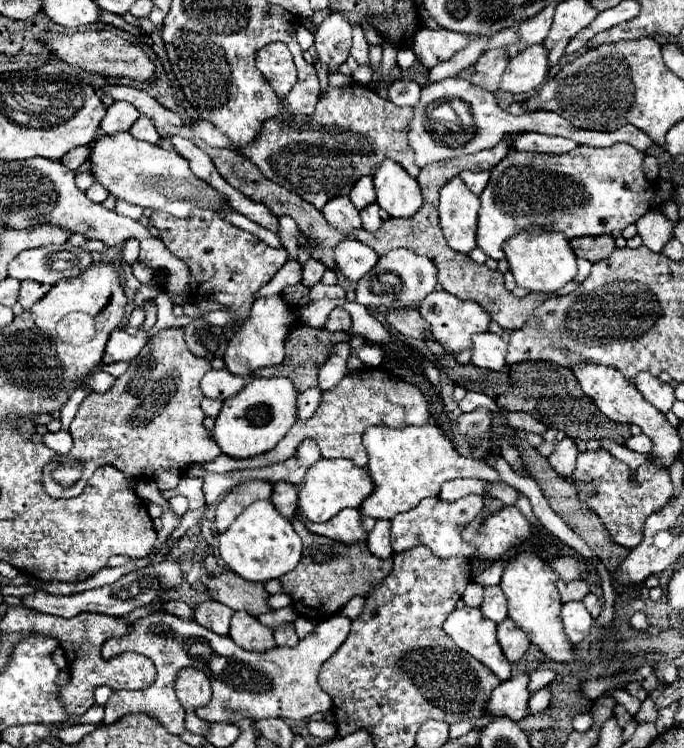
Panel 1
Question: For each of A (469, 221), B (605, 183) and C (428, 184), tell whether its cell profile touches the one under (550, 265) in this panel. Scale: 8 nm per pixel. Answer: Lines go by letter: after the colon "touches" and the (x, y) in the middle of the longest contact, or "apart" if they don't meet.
A: apart
B: touches (537, 227)
C: touches (538, 292)

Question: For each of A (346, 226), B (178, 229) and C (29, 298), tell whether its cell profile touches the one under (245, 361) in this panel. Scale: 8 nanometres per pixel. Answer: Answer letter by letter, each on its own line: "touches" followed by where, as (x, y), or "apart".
A: apart
B: touches (244, 321)
C: apart

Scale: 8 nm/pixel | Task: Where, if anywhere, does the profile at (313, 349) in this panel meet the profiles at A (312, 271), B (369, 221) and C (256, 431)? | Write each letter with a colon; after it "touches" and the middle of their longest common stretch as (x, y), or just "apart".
A: apart
B: apart
C: touches (280, 376)

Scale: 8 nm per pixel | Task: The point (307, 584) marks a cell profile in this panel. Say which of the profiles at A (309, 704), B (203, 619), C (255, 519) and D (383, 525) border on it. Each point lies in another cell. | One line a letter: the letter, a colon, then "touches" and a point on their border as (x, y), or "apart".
A: touches (327, 616)
B: apart
C: touches (301, 548)
D: touches (374, 553)

